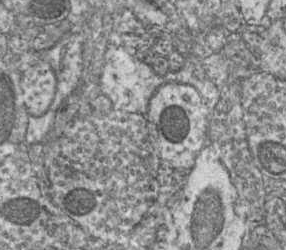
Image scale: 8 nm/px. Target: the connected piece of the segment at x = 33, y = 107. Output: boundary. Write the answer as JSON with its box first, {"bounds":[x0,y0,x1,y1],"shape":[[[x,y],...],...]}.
{"bounds":[20,60,56,115],"shape":[[[44,60],[36,61],[21,74],[20,89],[29,115],[46,113],[56,91],[56,76],[51,66]]]}

